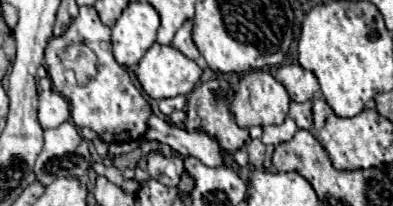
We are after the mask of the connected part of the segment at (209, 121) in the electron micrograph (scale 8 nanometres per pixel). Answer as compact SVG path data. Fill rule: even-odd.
M206 81L190 93L188 103L186 103L186 121L184 121L188 131L204 131L208 137L216 139L220 143L220 147L228 153L242 149L248 139L248 129L240 129L234 123L232 113L228 109L232 97L234 97L234 89L228 81Z

